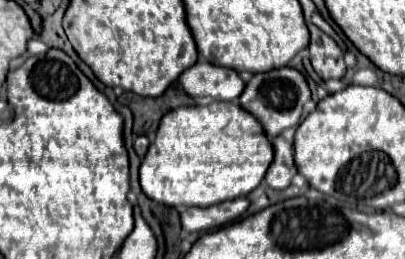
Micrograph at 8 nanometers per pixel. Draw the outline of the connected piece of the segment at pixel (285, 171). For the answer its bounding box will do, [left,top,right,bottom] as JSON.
[265,136,297,190]

